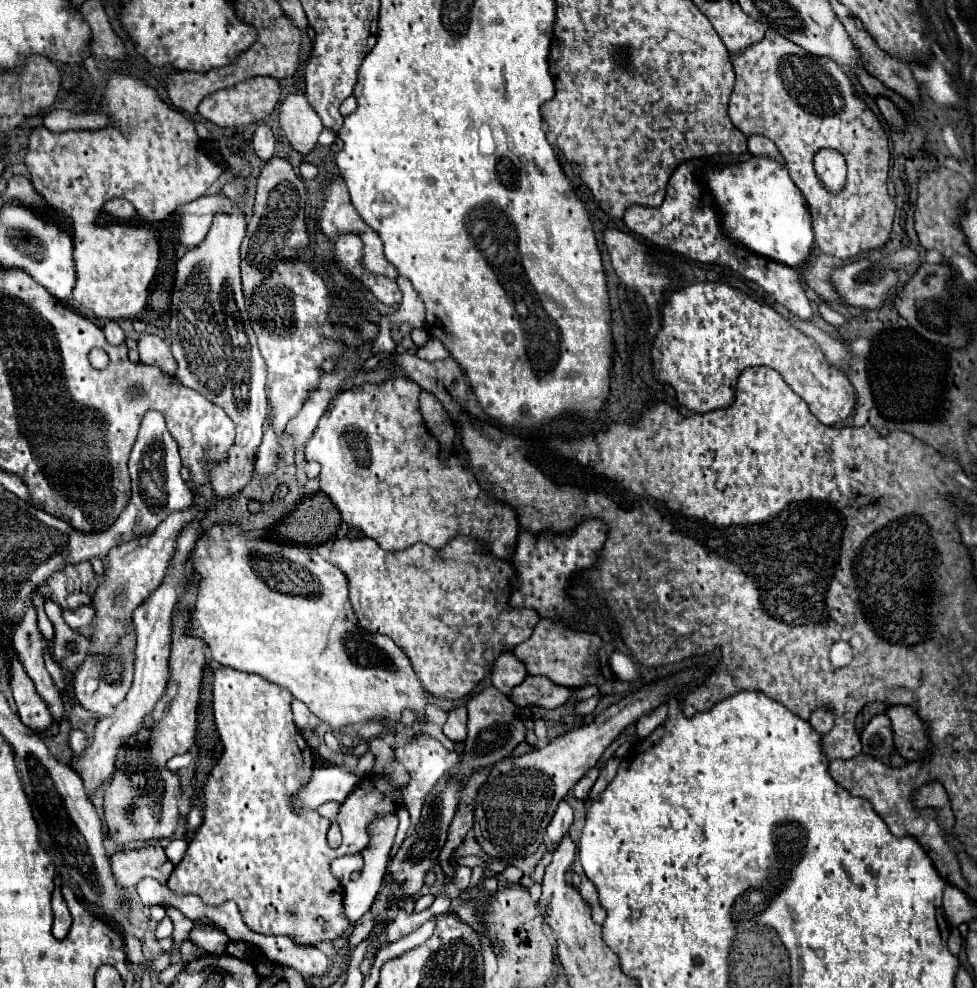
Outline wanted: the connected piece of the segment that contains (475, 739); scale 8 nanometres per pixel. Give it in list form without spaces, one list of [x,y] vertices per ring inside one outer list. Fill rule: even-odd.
[[[488,687],[480,693],[474,693],[468,707],[468,737],[464,741],[464,751],[460,755],[460,773],[456,777],[468,777],[482,767],[492,767],[496,761],[510,757],[514,747],[526,739],[524,721],[516,717],[516,705],[498,689]],[[506,707],[506,711],[504,711]]]

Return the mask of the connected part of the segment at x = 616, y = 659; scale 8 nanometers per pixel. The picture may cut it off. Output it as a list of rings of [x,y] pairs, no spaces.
[[[614,651],[610,655],[610,667],[612,667],[614,675],[622,681],[638,681],[640,679],[640,671],[638,671],[638,667],[633,663],[631,657],[620,653],[620,651]]]

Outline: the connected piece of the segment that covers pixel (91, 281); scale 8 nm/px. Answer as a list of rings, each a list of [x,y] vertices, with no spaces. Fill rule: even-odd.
[[[112,75],[106,85],[102,111],[112,115],[114,125],[100,131],[52,133],[46,127],[32,129],[24,163],[34,189],[46,199],[50,207],[62,211],[73,222],[74,263],[78,273],[78,281],[72,291],[73,298],[86,305],[97,318],[139,318],[144,312],[149,287],[160,261],[160,239],[152,223],[162,222],[177,206],[204,195],[222,171],[202,151],[202,143],[196,135],[194,123],[162,103],[156,91],[144,85],[144,81],[130,75]],[[114,197],[130,201],[143,223],[138,227],[120,223],[98,223],[96,218],[103,213],[104,204]]]

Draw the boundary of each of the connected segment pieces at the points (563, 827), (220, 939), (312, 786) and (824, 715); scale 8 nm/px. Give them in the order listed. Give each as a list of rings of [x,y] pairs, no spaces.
[[[562,800],[552,817],[552,821],[546,827],[546,833],[550,837],[552,843],[560,843],[560,839],[568,833],[570,826],[573,823],[573,810],[565,800]]]
[[[210,919],[194,921],[189,939],[196,944],[196,947],[200,947],[204,953],[212,957],[222,955],[226,951],[226,945],[230,943],[230,939],[224,933],[220,933],[220,929],[216,929]]]
[[[342,765],[316,767],[312,779],[302,787],[294,799],[296,809],[318,809],[326,801],[344,801],[358,785],[360,777]]]
[[[816,709],[816,711],[812,713],[812,717],[810,717],[810,725],[812,725],[818,733],[826,733],[826,731],[830,731],[830,727],[834,725],[834,721],[832,721],[832,715],[830,715],[828,711]]]

